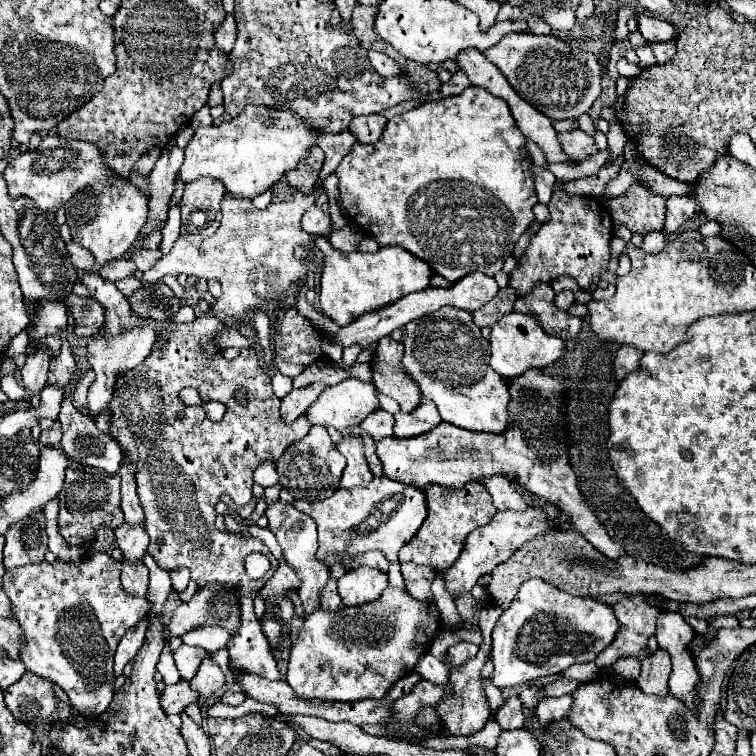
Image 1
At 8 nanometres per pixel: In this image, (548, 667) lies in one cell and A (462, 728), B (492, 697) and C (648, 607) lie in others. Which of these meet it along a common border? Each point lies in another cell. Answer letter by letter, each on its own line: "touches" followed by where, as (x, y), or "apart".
A: touches (491, 634)
B: touches (494, 684)
C: touches (614, 635)

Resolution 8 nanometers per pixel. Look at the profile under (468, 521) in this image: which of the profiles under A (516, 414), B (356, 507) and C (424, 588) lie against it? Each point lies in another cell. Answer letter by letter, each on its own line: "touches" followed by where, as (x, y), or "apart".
A: touches (451, 486)
B: touches (420, 525)
C: touches (421, 564)

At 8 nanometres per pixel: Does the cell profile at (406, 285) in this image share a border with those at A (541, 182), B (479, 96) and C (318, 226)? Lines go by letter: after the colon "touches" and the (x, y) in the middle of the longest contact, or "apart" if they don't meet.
A: apart
B: touches (412, 254)
C: touches (321, 236)

